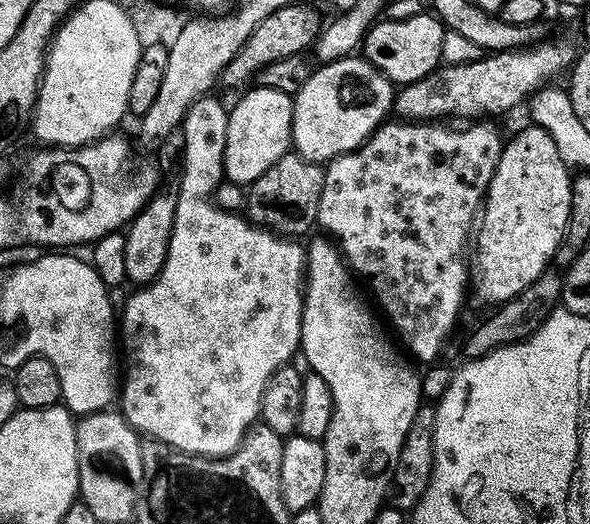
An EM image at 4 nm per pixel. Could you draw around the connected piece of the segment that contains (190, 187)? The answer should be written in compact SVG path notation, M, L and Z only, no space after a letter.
M206 94L192 104L192 106L185 112L185 119L181 122L179 129L179 137L185 145L181 148L181 185L175 188L177 193L177 209L175 210L175 222L173 223L173 229L171 230L171 238L169 239L169 245L167 246L167 258L163 262L163 270L159 270L159 274L153 281L147 286L141 286L136 289L137 292L128 297L125 301L125 307L120 309L119 312L119 344L125 347L125 368L123 364L123 383L119 388L119 411L122 416L125 417L132 428L137 429L138 433L142 437L157 440L161 444L168 444L170 448L177 448L180 452L190 452L192 456L212 456L214 458L222 458L224 456L230 456L238 446L241 445L241 439L244 438L245 433L253 427L254 424L258 423L261 414L261 398L265 393L265 387L269 384L269 379L282 368L285 364L290 363L294 358L293 355L298 355L301 346L301 311L305 305L305 297L303 295L303 289L305 287L305 248L302 247L296 239L286 238L278 233L270 232L268 228L259 228L256 224L250 222L244 215L235 212L224 212L222 208L218 208L213 203L212 197L213 189L221 183L225 174L225 147L227 146L227 122L229 121L229 113L226 105L221 105L219 101L213 97L213 94Z

